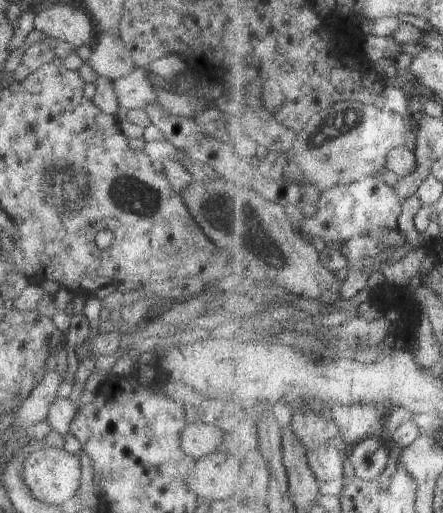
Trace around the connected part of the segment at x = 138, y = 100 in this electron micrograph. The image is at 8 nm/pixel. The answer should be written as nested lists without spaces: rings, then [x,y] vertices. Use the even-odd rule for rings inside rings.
[[[135,67],[128,76],[113,81],[112,86],[122,108],[146,110],[146,106],[157,101],[158,94],[144,71],[141,67]]]

